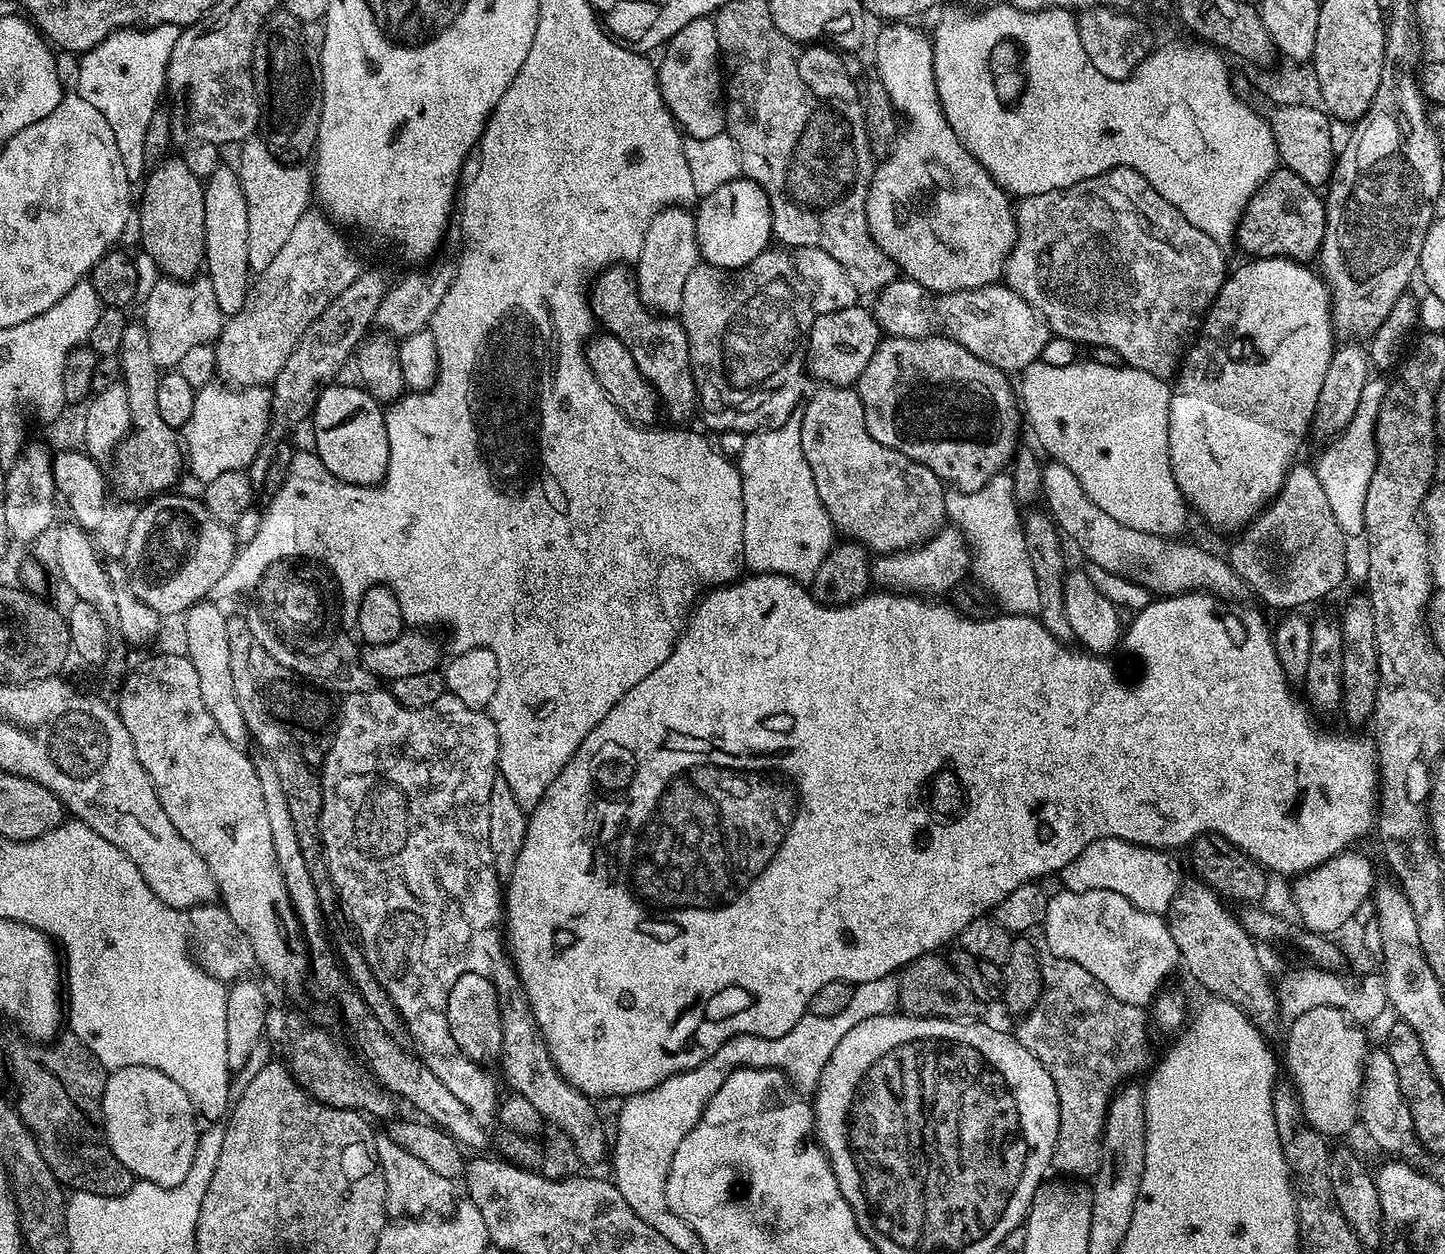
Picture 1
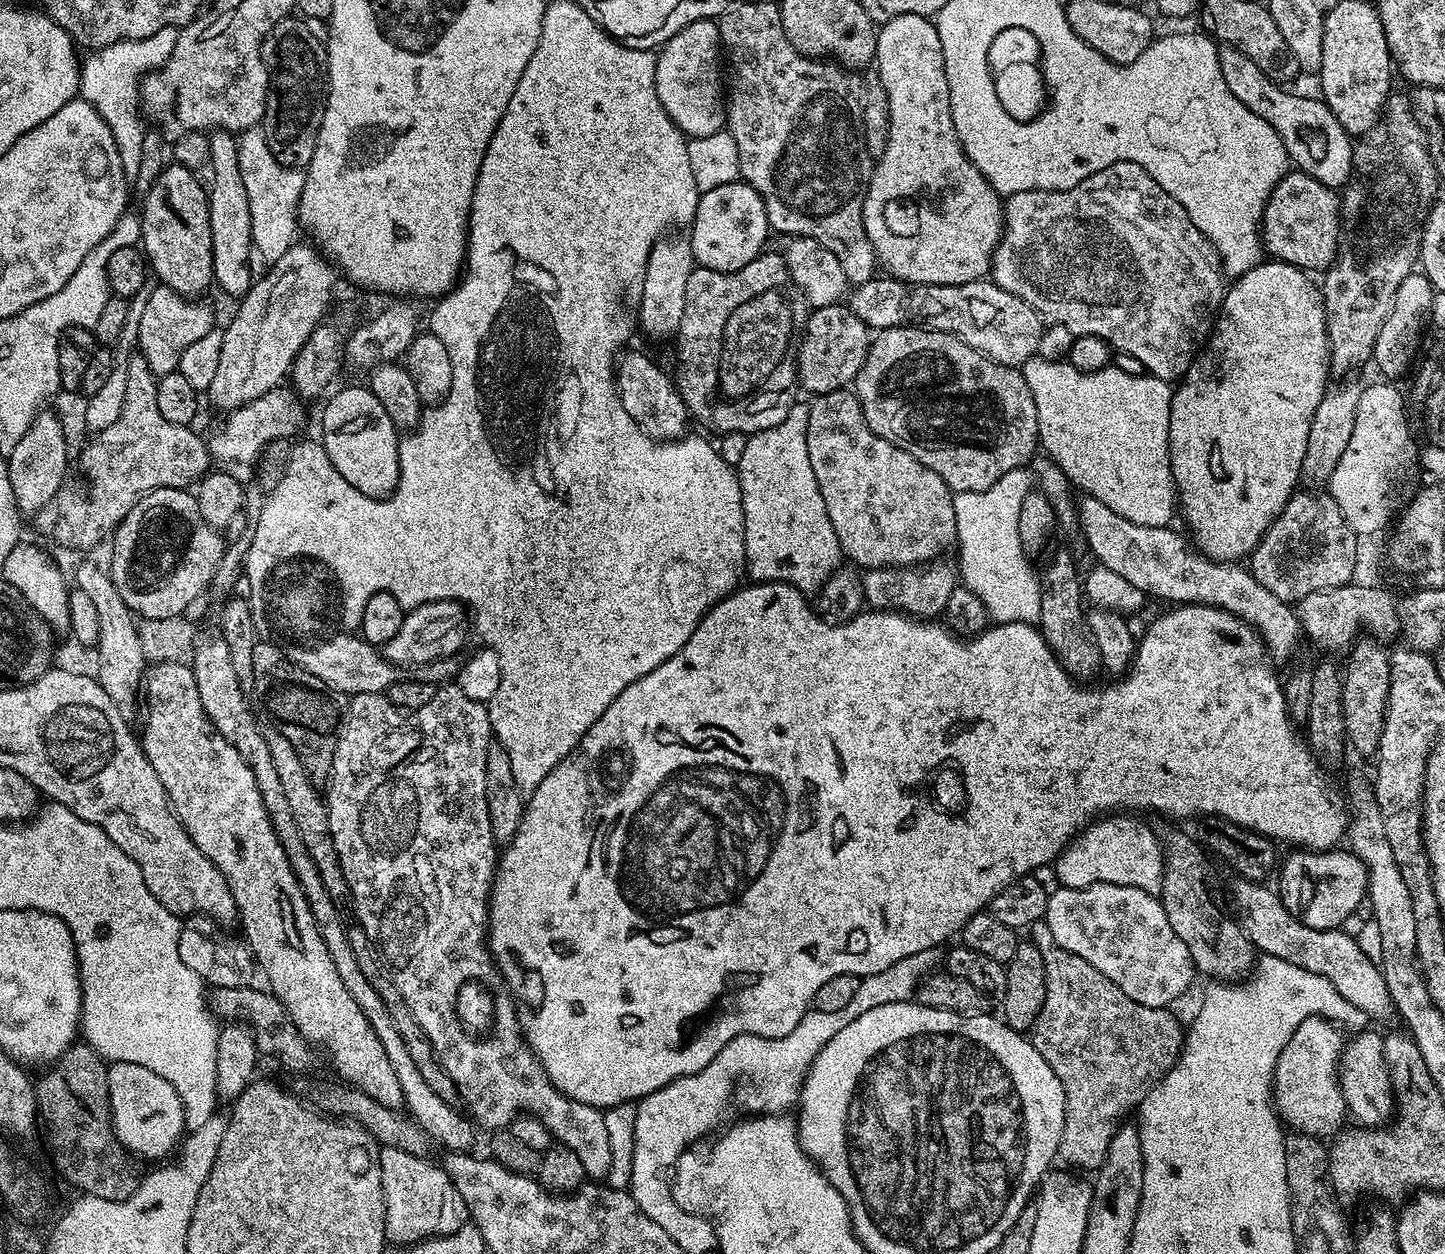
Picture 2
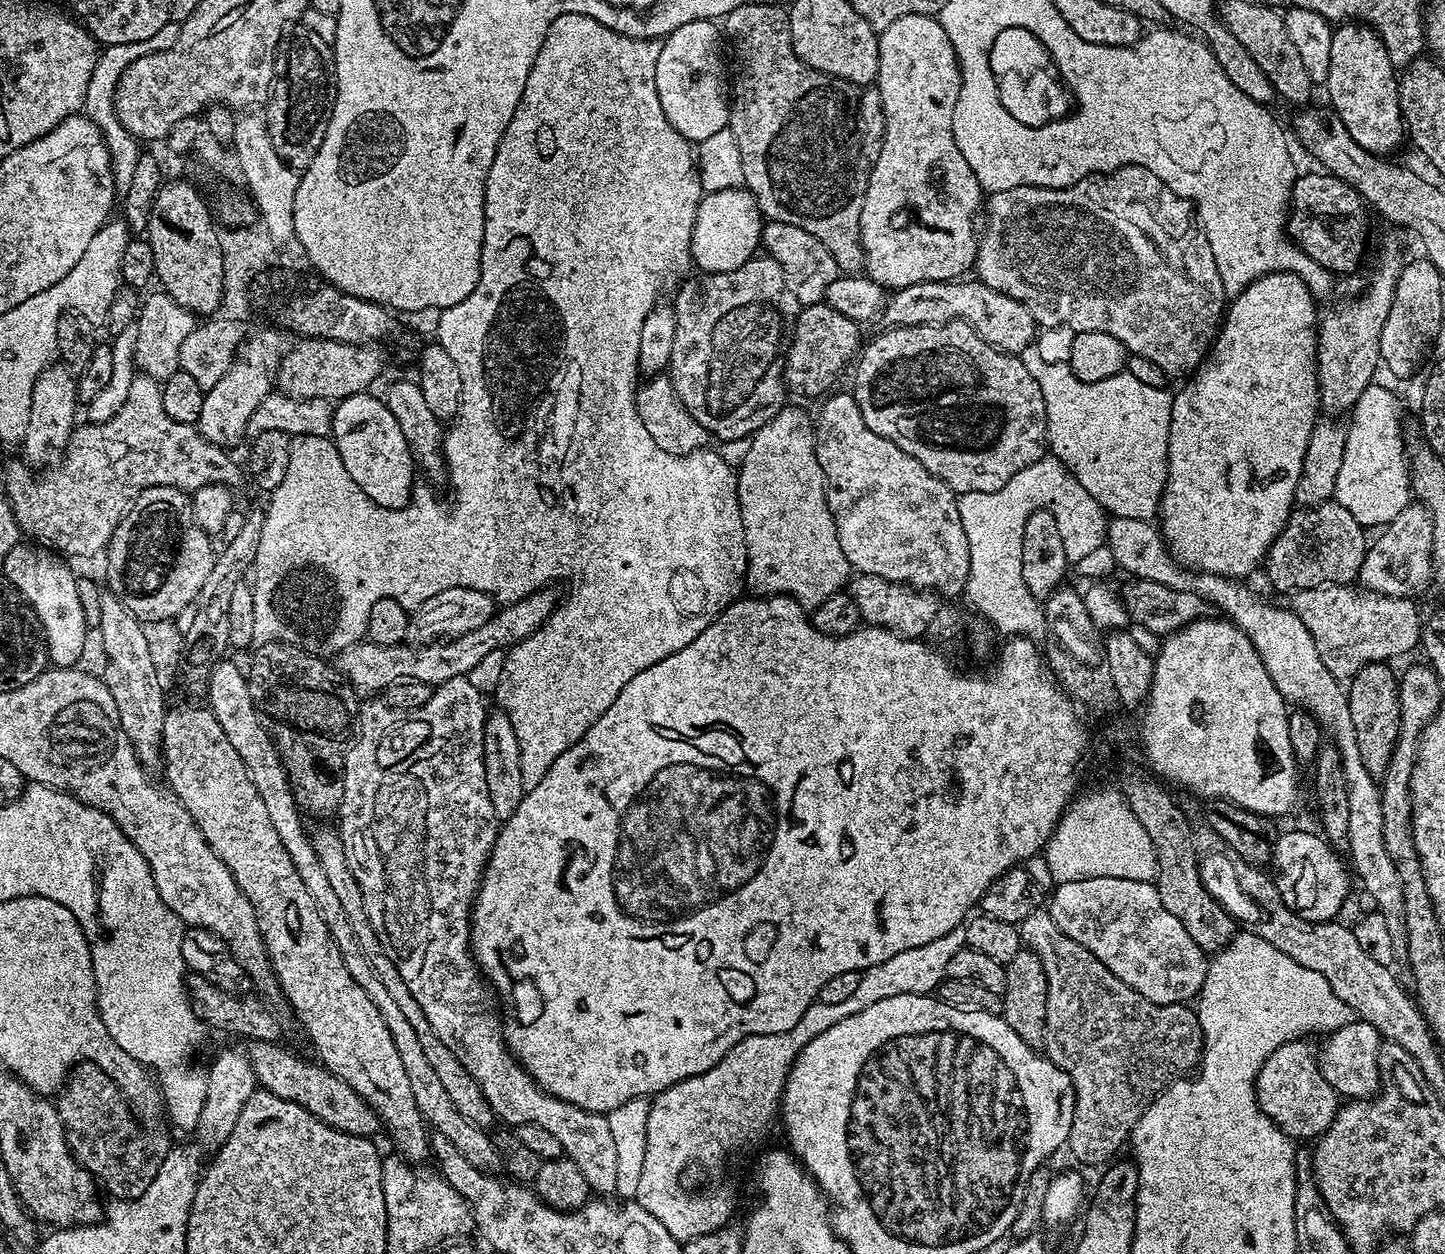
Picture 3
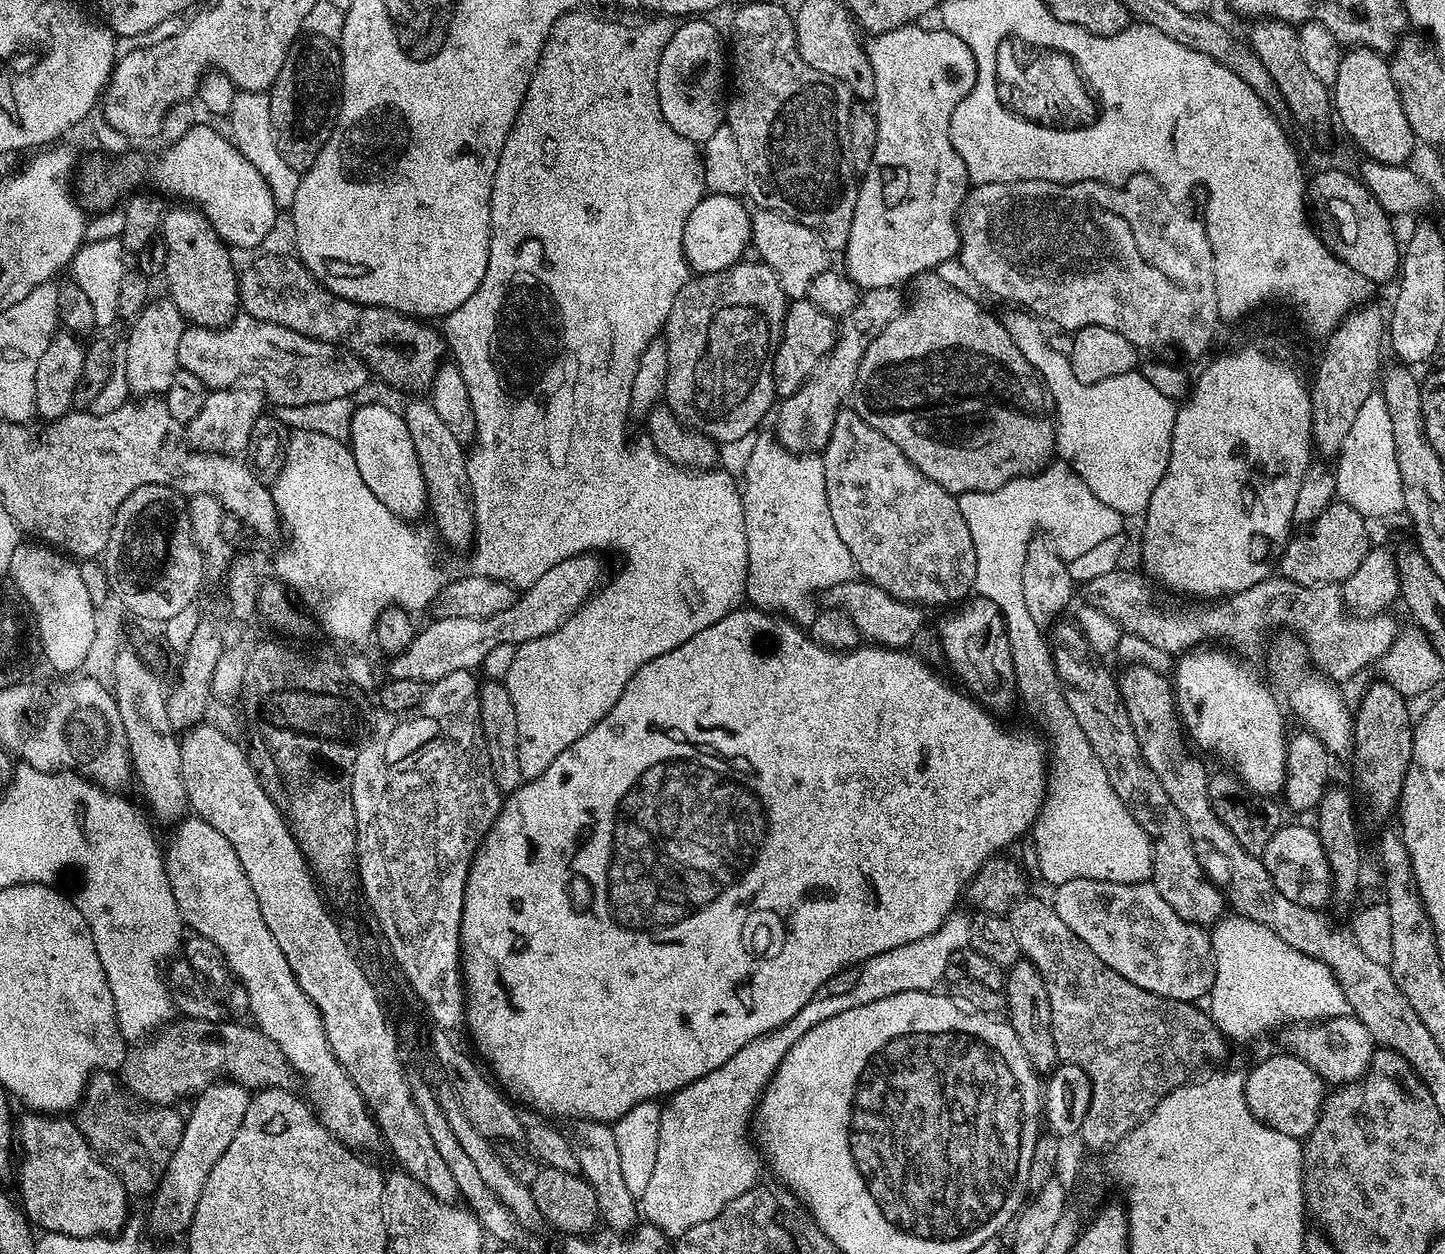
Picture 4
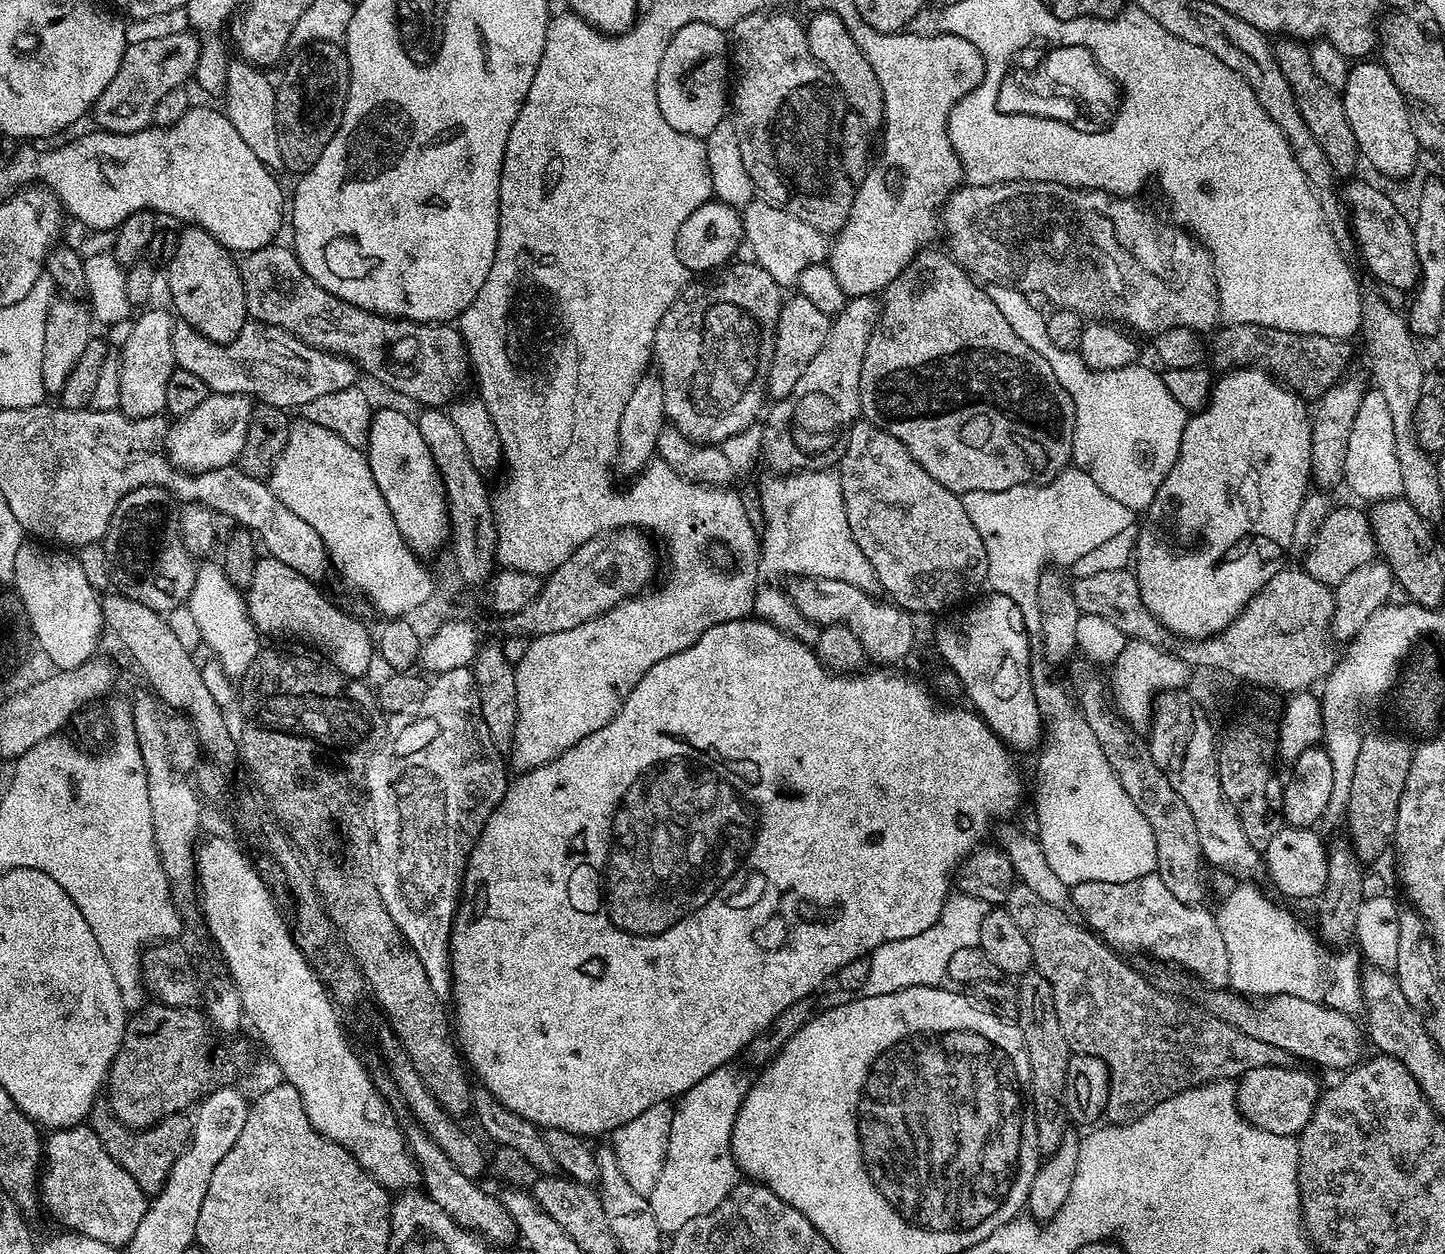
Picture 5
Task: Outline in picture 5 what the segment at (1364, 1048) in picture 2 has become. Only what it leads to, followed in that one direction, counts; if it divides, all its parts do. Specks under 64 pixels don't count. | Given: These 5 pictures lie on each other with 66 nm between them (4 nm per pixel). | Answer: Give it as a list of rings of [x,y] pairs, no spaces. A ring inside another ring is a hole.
[[[1214,990],[1211,991],[1208,995],[1210,995],[1206,1002],[1204,1001],[1204,1006],[1207,1011],[1209,1011],[1212,1015],[1216,1016],[1222,1022],[1226,1022],[1230,1026],[1234,1026],[1238,1030],[1242,1030],[1246,1034],[1250,1034],[1250,1038],[1258,1038],[1258,1042],[1270,1042],[1270,1046],[1278,1046],[1278,1050],[1286,1050],[1286,1054],[1289,1058],[1296,1058],[1298,1056],[1302,1060],[1310,1060],[1314,1064],[1318,1064],[1322,1068],[1340,1068],[1339,1070],[1351,1070],[1356,1067],[1357,1064],[1361,1063],[1362,1055],[1360,1056],[1360,1051],[1363,1050],[1364,1044],[1366,1048],[1366,1040],[1362,1035],[1362,1028],[1356,1025],[1357,1021],[1346,1015],[1344,1012],[1339,1012],[1338,1010],[1334,1010],[1333,1008],[1328,1008],[1322,1004],[1307,1002],[1304,998],[1296,998],[1293,995],[1278,995],[1274,997],[1269,997],[1261,1006],[1261,1008],[1256,1008],[1254,1006],[1250,1006],[1251,1004],[1245,997],[1238,995],[1237,993],[1233,993],[1228,990]]]

